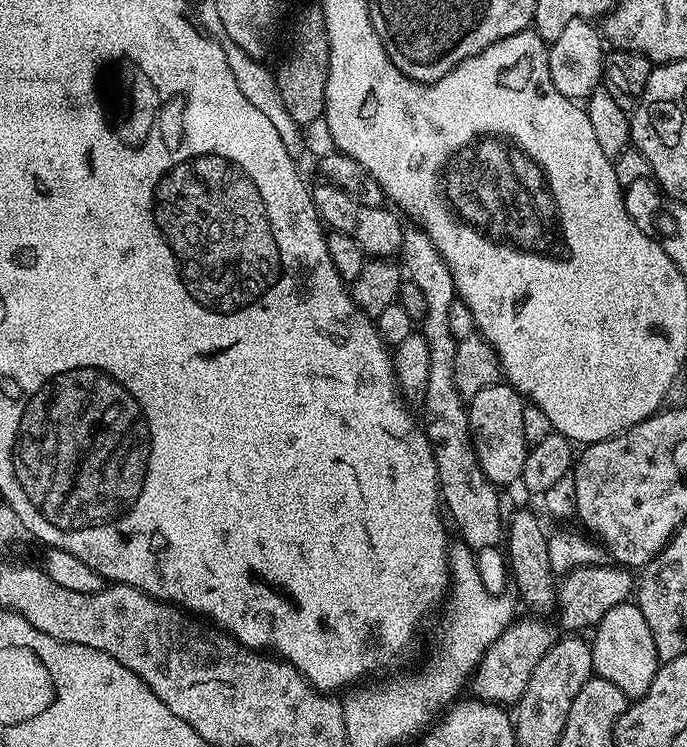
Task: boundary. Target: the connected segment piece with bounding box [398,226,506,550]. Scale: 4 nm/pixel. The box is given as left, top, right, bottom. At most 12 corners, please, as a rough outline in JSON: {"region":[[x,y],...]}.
{"region":[[419,226],[398,260],[422,290],[422,427],[442,504],[473,550],[506,532],[455,385],[454,278]]}

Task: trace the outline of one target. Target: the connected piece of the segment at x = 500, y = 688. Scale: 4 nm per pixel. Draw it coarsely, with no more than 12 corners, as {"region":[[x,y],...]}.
{"region":[[536,616],[513,619],[470,677],[471,695],[515,706],[558,639]]}

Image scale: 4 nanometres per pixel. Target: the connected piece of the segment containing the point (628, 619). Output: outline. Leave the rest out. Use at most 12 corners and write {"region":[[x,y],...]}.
{"region":[[635,602],[591,633],[592,670],[622,694],[650,690],[654,636]]}

